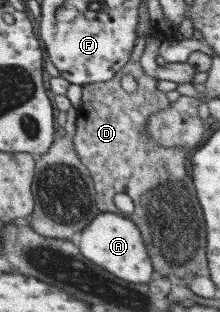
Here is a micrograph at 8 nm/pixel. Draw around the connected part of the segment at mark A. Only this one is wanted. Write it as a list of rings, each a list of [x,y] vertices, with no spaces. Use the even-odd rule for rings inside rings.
[[[104,212],[98,214],[84,230],[79,231],[80,238],[78,238],[78,250],[80,254],[94,262],[96,266],[108,270],[110,274],[118,276],[121,280],[128,280],[128,282],[149,282],[153,268],[150,266],[151,262],[144,248],[140,234],[136,230],[136,226],[122,218],[116,216],[116,213]]]

